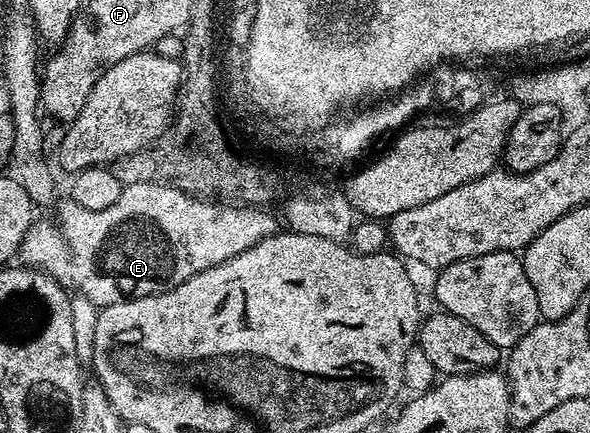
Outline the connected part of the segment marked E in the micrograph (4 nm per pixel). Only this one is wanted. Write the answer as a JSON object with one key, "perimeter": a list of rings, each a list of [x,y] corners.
{"perimeter":[[[165,181],[123,185],[119,199],[103,211],[89,211],[71,200],[65,202],[58,210],[58,222],[49,222],[46,218],[31,221],[17,257],[21,265],[51,274],[67,292],[87,297],[97,308],[127,298],[168,292],[184,284],[184,280],[216,264],[224,264],[224,260],[240,256],[240,252],[273,237],[280,230],[269,209],[196,198]]]}

